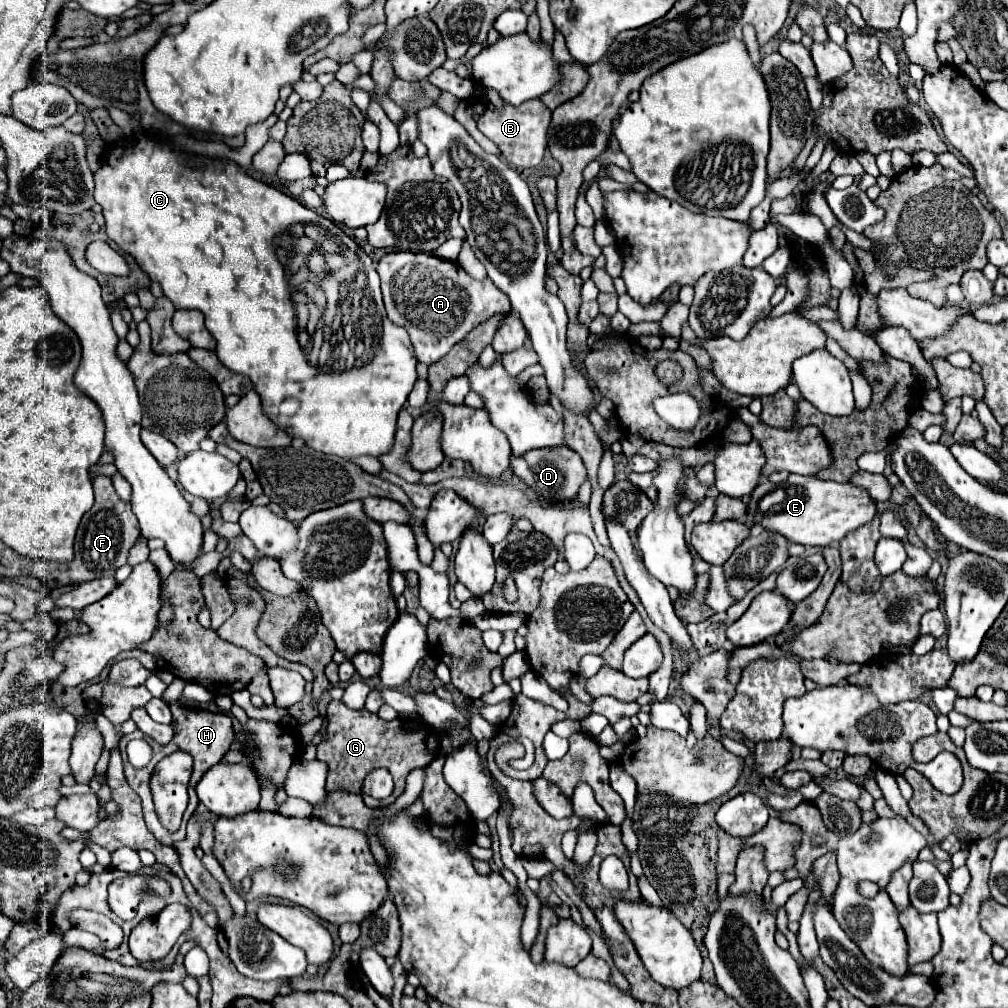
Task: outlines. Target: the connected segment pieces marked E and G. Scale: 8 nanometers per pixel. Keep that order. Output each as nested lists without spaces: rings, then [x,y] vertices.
[[[790,474],[786,482],[760,482],[756,486],[756,490],[750,494],[744,522],[748,526],[760,524],[762,528],[778,532],[796,544],[836,546],[840,538],[868,524],[876,514],[876,502],[870,498],[868,490],[860,486],[852,486],[850,482],[840,484],[832,480],[820,480],[818,476]]]
[[[330,700],[326,718],[328,736],[324,736],[324,740],[318,744],[318,758],[328,762],[328,792],[344,788],[348,792],[362,794],[362,782],[366,774],[376,768],[386,768],[394,776],[394,792],[388,798],[377,800],[363,795],[365,804],[370,808],[390,806],[404,792],[404,782],[410,770],[426,768],[440,748],[440,742],[432,740],[434,730],[420,720],[396,718],[392,722],[386,722],[378,718],[378,714],[372,714],[368,710],[352,710],[340,700]]]

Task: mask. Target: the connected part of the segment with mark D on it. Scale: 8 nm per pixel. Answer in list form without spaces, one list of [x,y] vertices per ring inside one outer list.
[[[562,446],[562,448],[540,448],[530,450],[520,458],[512,456],[512,466],[516,476],[544,502],[548,504],[560,504],[560,502],[572,502],[578,494],[578,488],[586,480],[586,468],[578,452]]]

